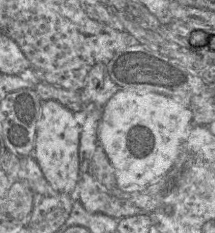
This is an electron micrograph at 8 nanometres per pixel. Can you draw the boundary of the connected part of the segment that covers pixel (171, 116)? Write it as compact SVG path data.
M117 91L102 108L98 144L109 159L117 188L141 190L165 176L179 155L193 125L191 110L170 96L155 92Z

